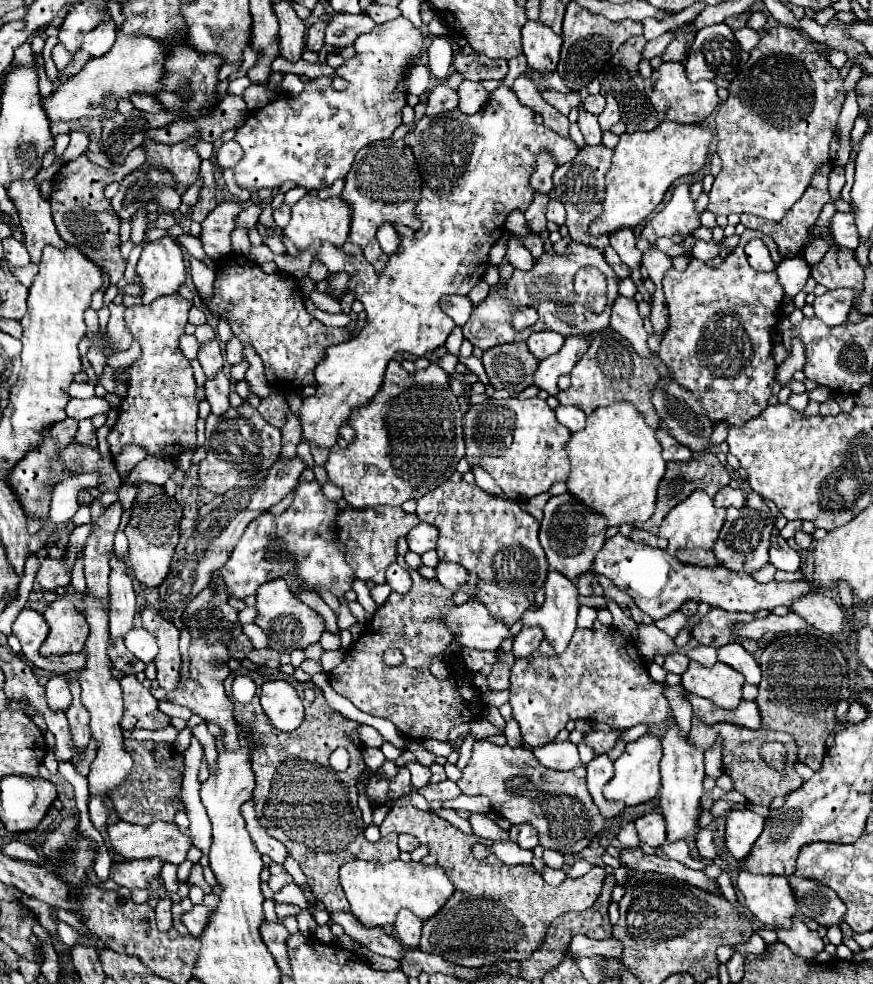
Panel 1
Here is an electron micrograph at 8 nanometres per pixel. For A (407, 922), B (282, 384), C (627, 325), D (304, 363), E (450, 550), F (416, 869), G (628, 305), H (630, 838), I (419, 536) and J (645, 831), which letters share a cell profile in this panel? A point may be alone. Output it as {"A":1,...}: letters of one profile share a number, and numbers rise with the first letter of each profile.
{"A":1,"B":2,"C":3,"D":2,"E":4,"F":5,"G":3,"H":6,"I":7,"J":8}

